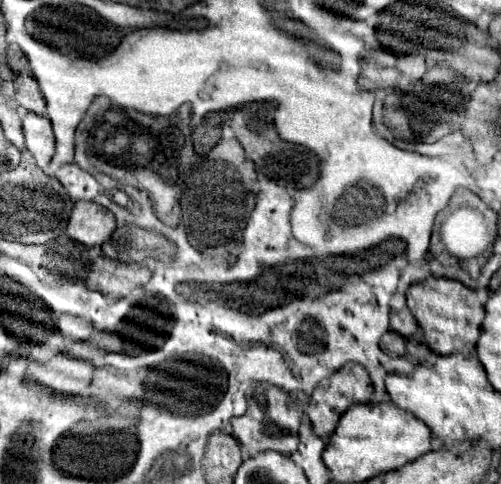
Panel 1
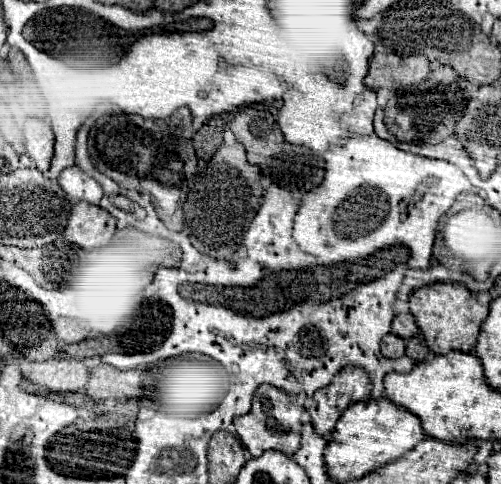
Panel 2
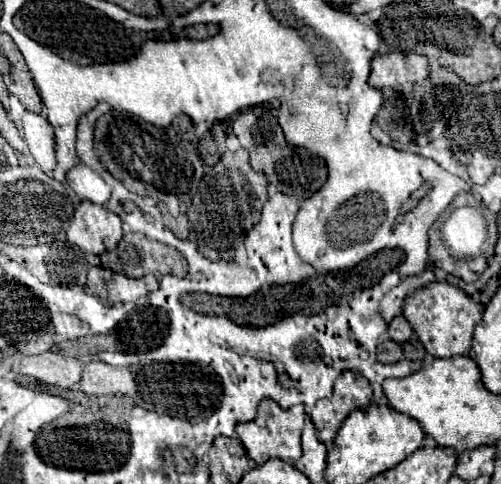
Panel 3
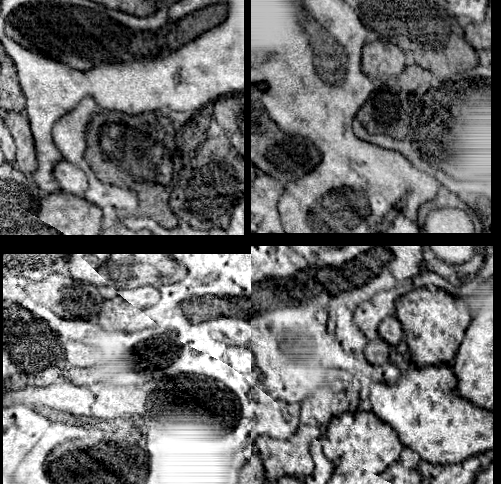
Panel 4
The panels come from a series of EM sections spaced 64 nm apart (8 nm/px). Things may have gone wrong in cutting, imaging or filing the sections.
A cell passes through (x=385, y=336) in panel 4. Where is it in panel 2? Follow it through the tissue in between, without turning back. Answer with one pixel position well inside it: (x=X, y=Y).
(x=403, y=326)

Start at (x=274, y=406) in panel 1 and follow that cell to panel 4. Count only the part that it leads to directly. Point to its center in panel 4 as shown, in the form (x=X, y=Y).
(x=284, y=458)

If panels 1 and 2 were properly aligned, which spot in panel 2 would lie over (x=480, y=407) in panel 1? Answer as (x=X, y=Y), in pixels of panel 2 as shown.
(x=472, y=398)

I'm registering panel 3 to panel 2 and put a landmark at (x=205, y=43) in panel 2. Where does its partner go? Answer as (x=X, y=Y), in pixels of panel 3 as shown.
(x=203, y=47)

